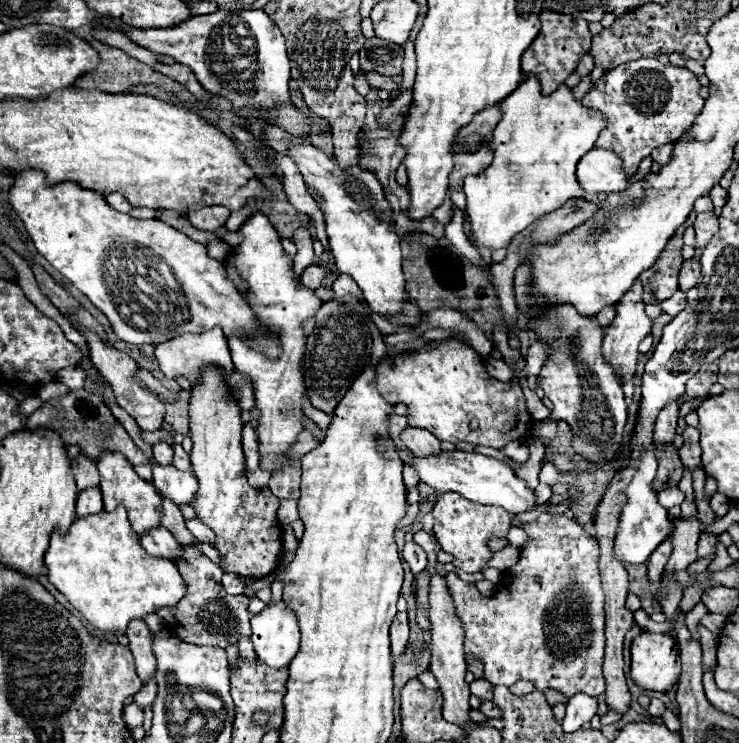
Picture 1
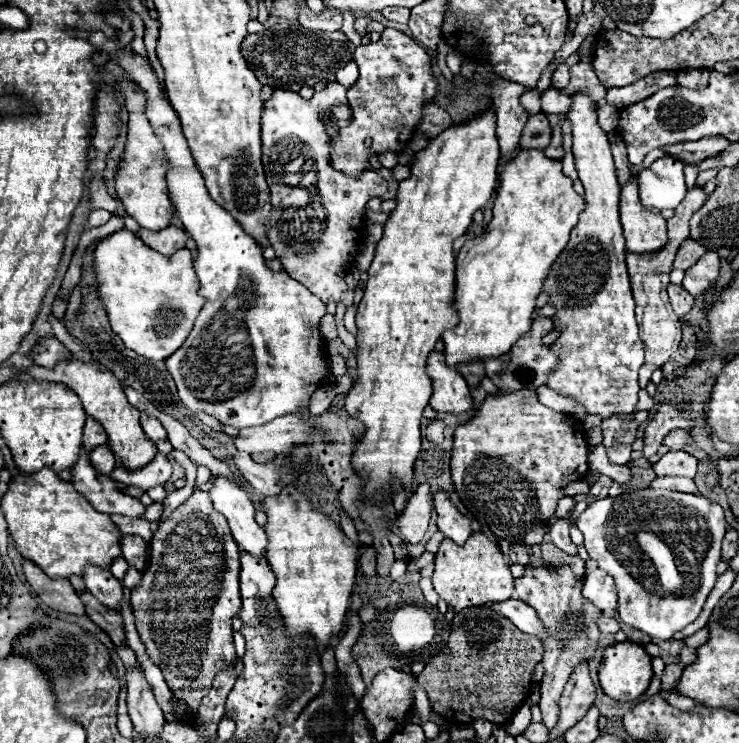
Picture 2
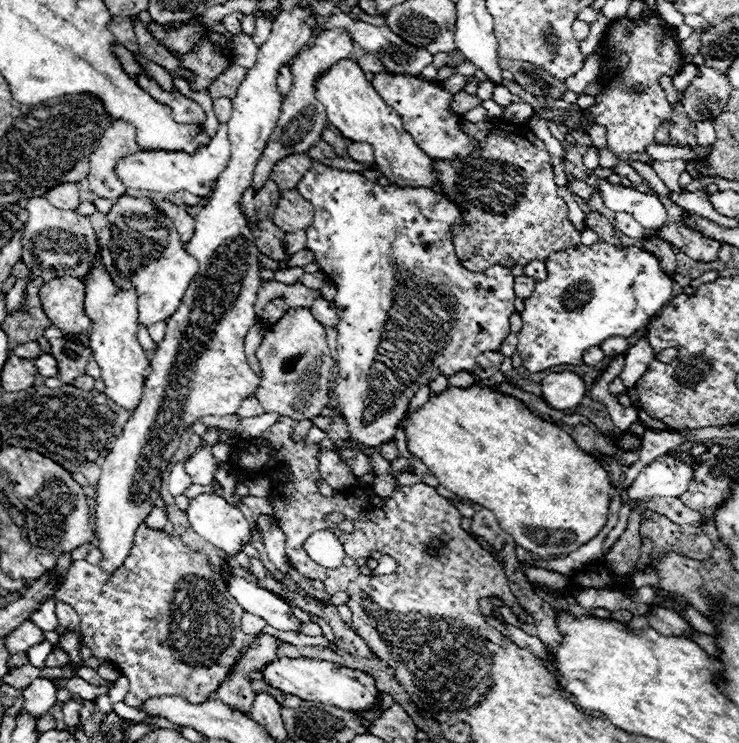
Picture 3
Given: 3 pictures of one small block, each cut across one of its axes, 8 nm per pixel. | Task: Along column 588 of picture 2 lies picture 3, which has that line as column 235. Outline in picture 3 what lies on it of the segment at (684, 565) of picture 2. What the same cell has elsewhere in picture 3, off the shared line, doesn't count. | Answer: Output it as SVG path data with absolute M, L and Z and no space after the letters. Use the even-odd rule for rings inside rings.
M200 494L196 498L190 500L190 508L186 510L188 514L188 522L192 524L194 532L200 534L204 540L208 540L214 548L222 550L224 558L232 558L238 552L242 552L242 546L248 542L252 542L252 530L248 520L244 518L244 514L240 512L238 506L228 504L224 498L216 496L216 494Z

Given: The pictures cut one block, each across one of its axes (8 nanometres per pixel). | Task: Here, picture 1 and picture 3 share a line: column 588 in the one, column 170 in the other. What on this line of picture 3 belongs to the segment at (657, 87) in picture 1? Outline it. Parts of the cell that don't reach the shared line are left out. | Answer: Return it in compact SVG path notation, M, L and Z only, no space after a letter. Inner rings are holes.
M134 76L134 78L138 82L138 86L142 90L146 90L156 102L166 104L166 106L172 108L172 114L174 114L174 120L176 122L180 122L180 124L198 124L198 126L202 126L206 122L206 114L204 114L202 106L196 104L194 100L186 98L178 90L166 92L150 76Z

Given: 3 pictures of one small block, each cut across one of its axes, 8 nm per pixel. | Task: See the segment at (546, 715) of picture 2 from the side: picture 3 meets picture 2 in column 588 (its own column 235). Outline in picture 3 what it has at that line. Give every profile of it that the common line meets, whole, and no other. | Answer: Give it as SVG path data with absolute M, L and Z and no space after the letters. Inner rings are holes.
M146 524L138 526L128 558L112 574L86 560L74 561L62 590L56 594L56 602L66 602L78 612L82 634L86 634L86 646L92 654L116 664L120 674L130 680L130 692L124 698L128 706L140 706L156 696L182 696L190 704L206 702L244 646L240 630L244 610L230 598L224 578L212 570L204 554L194 554L176 536L150 530Z

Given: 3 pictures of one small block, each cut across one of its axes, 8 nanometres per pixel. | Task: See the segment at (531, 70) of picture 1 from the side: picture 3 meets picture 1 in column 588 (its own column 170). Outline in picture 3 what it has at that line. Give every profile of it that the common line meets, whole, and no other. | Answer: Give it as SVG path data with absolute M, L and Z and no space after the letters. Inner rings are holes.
M150 22L148 30L156 36L156 40L160 40L168 50L174 50L176 54L186 54L186 50L192 50L204 32L204 28L198 24L196 26L192 26L192 24L182 26L174 32L168 32L168 30L164 30L162 24L156 24L156 22Z

